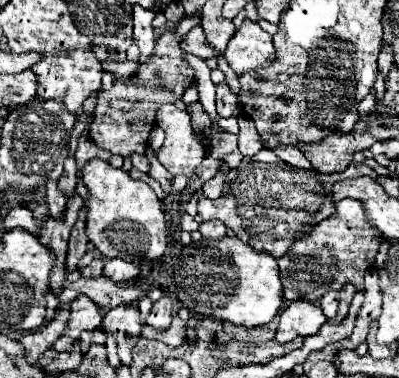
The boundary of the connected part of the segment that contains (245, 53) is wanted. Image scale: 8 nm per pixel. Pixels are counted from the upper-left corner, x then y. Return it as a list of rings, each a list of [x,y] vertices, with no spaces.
[[[245,18],[241,28],[229,40],[223,56],[239,76],[245,72],[255,72],[257,68],[273,62],[273,38],[259,24]]]

